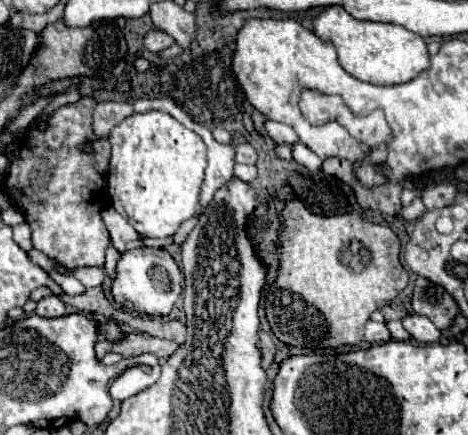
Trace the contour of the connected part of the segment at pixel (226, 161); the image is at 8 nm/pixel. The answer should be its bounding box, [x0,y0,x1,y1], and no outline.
[193,125,233,207]

